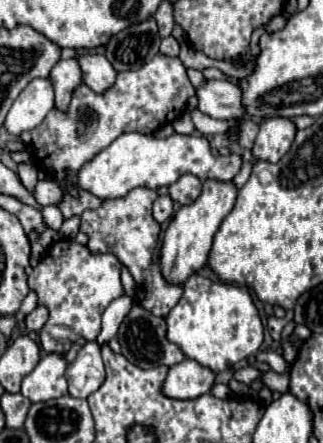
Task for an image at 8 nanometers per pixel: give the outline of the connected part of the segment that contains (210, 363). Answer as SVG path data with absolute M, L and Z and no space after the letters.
M200 274L186 280L184 294L166 316L166 324L168 340L174 342L186 354L186 358L196 360L200 366L206 366L216 374L256 354L264 334L260 314L248 288L216 282Z

